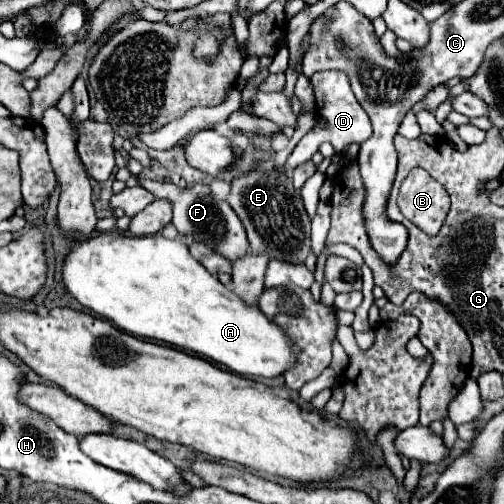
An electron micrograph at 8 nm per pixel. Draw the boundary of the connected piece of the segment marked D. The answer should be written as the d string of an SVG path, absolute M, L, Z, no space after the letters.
M322 71L312 76L312 87L315 96L318 115L322 119L322 127L313 128L296 145L293 152L285 163L285 169L295 168L297 165L311 160L313 155L318 152L320 143L330 141L336 149L336 153L342 153L342 149L350 143L364 143L370 133L368 133L368 115L362 109L362 105L356 101L350 81L342 71Z

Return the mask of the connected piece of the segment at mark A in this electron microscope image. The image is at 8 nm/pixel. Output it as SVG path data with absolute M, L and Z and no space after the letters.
M106 231L88 237L86 241L74 239L62 261L62 281L66 291L76 301L106 317L118 329L136 337L156 339L178 349L198 353L220 365L226 365L238 375L276 377L294 365L290 339L278 329L278 325L268 321L260 309L248 307L240 297L224 287L218 277L208 273L190 255L182 241L166 239L160 233L148 237L130 237L120 231Z

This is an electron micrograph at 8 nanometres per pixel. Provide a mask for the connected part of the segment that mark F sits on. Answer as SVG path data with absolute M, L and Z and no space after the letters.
M150 181L150 189L148 191L154 197L168 197L172 201L172 205L174 205L172 223L178 229L180 235L192 235L194 241L212 247L218 255L226 257L232 263L236 259L240 259L244 253L248 253L250 245L248 245L246 231L244 231L238 215L230 209L230 205L226 201L216 199L206 183L196 183L192 187L178 187L174 183Z

